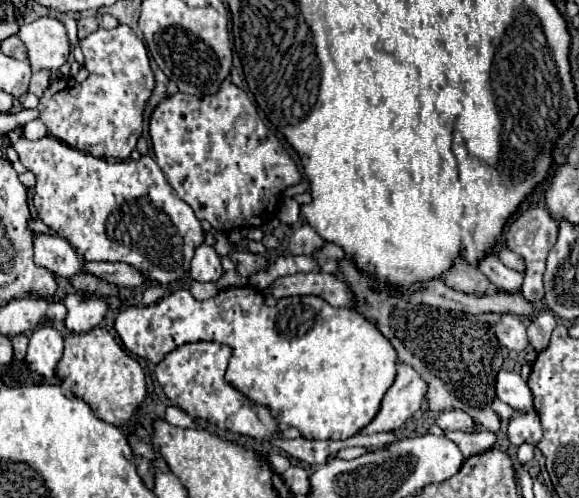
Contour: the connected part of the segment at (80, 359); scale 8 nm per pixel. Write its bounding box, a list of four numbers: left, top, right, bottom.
[56,327,146,427]

